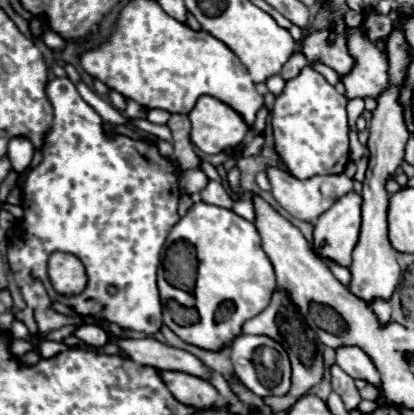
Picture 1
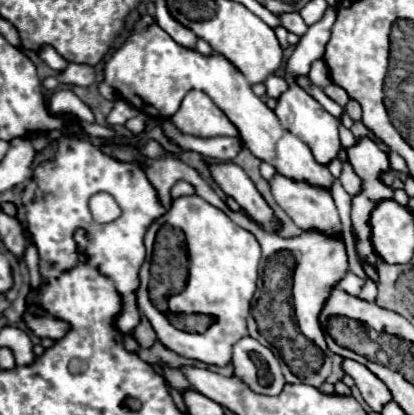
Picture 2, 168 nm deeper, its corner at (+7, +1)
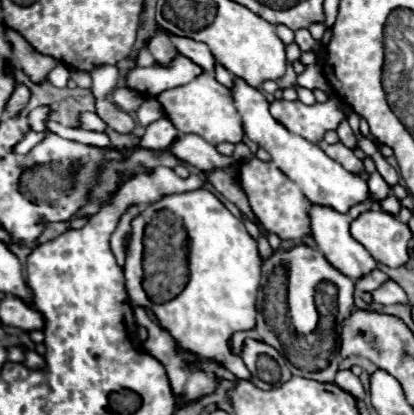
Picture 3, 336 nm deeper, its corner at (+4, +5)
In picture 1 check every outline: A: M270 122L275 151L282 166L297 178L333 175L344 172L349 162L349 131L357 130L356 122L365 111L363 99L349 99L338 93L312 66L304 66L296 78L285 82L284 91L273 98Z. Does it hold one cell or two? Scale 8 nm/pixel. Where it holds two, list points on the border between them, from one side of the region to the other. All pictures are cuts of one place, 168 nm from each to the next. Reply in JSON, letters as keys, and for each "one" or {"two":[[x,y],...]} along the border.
{"A":{"two":[[347,100],[345,107],[349,130]]}}

